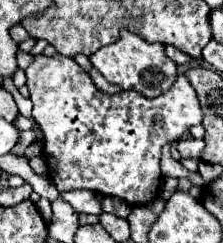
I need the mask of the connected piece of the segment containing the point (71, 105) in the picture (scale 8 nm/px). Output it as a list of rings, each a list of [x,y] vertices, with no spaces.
[[[35,55],[31,65],[25,69],[25,75],[27,75],[27,87],[29,87],[29,93],[31,93],[31,101],[33,101],[33,119],[37,121],[37,125],[41,127],[45,139],[43,139],[43,157],[47,161],[47,167],[49,167],[49,179],[55,183],[57,191],[59,193],[65,193],[65,191],[73,191],[73,189],[87,189],[87,191],[93,191],[93,193],[99,193],[99,195],[113,195],[113,197],[119,197],[123,201],[127,201],[129,205],[147,205],[151,201],[155,201],[159,197],[159,183],[161,183],[161,169],[159,169],[159,159],[161,159],[161,147],[167,143],[167,141],[175,141],[175,139],[181,139],[189,127],[193,125],[199,125],[203,121],[203,113],[201,113],[201,107],[199,107],[199,99],[191,87],[191,83],[187,81],[185,75],[177,75],[173,87],[165,93],[161,93],[159,97],[155,99],[147,99],[143,97],[141,93],[137,91],[121,91],[121,93],[115,93],[115,95],[109,95],[109,93],[103,93],[95,87],[95,83],[91,81],[89,73],[83,71],[71,57],[65,57],[65,55],[53,55],[53,57],[47,57],[47,55]]]

